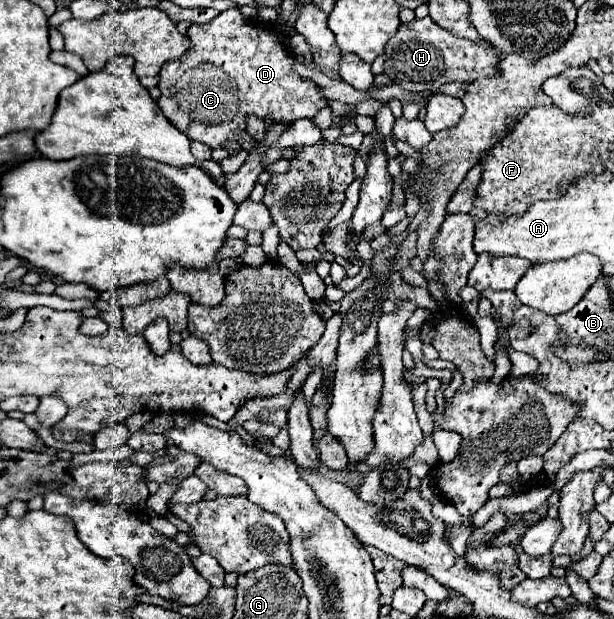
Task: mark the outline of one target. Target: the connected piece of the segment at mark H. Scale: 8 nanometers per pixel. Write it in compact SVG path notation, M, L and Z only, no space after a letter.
M429 16L421 20L415 18L411 24L401 24L399 32L391 38L391 42L387 42L385 54L385 74L409 92L437 90L439 86L451 82L471 84L477 78L499 74L501 62L501 54L491 42L473 42L467 38L453 36L441 26L437 26Z

